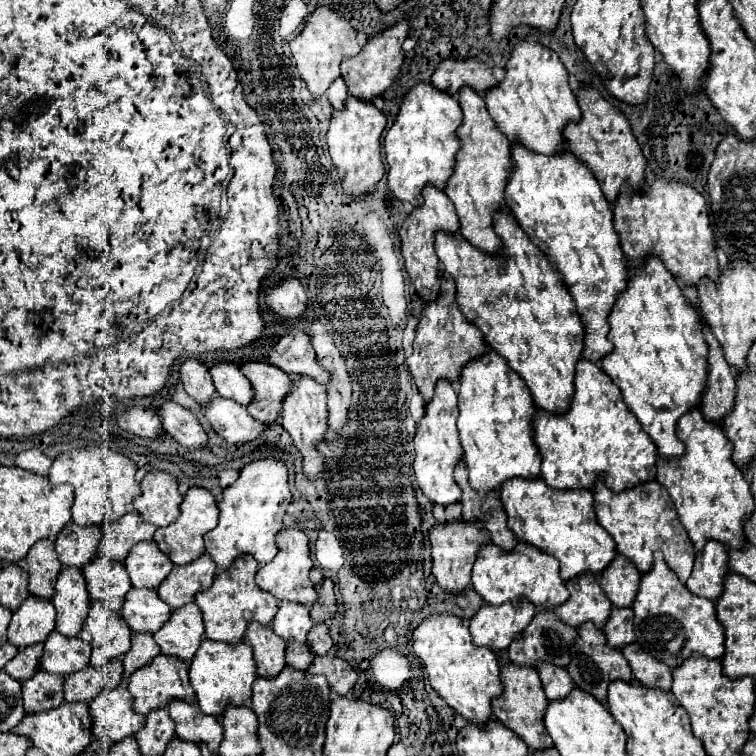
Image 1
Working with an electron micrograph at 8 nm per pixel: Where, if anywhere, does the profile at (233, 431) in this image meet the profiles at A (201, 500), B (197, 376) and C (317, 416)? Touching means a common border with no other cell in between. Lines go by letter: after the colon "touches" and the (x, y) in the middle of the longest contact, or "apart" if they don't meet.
A: apart
B: touches (209, 400)
C: apart

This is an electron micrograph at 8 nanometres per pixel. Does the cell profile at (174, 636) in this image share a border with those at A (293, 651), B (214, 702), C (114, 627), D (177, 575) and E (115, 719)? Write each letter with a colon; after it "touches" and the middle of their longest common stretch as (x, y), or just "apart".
A: apart
B: touches (197, 650)
C: apart
D: touches (184, 605)
E: apart

